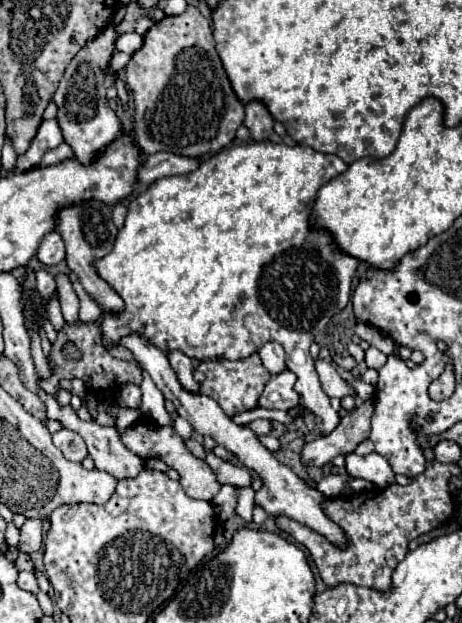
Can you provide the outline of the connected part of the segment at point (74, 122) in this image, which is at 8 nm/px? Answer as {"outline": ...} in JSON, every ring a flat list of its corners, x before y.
{"outline":[[114,28,102,30,96,38,92,38,86,48,82,48,72,62,68,64,58,90,54,94,54,102,58,106,58,126,62,130,64,142,74,150,74,158,88,166,92,164,102,150,106,150,120,134,120,120,114,114,114,110,108,106,106,88,104,88,104,74,102,68,110,62,114,52,116,34]]}

